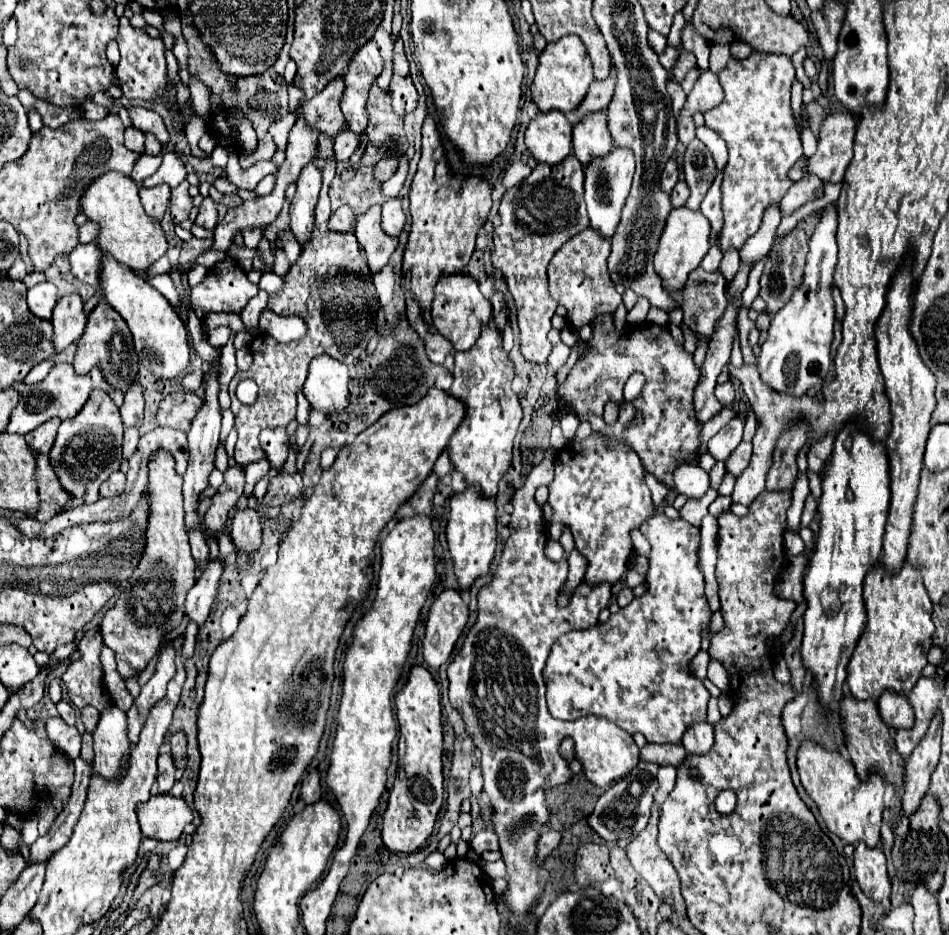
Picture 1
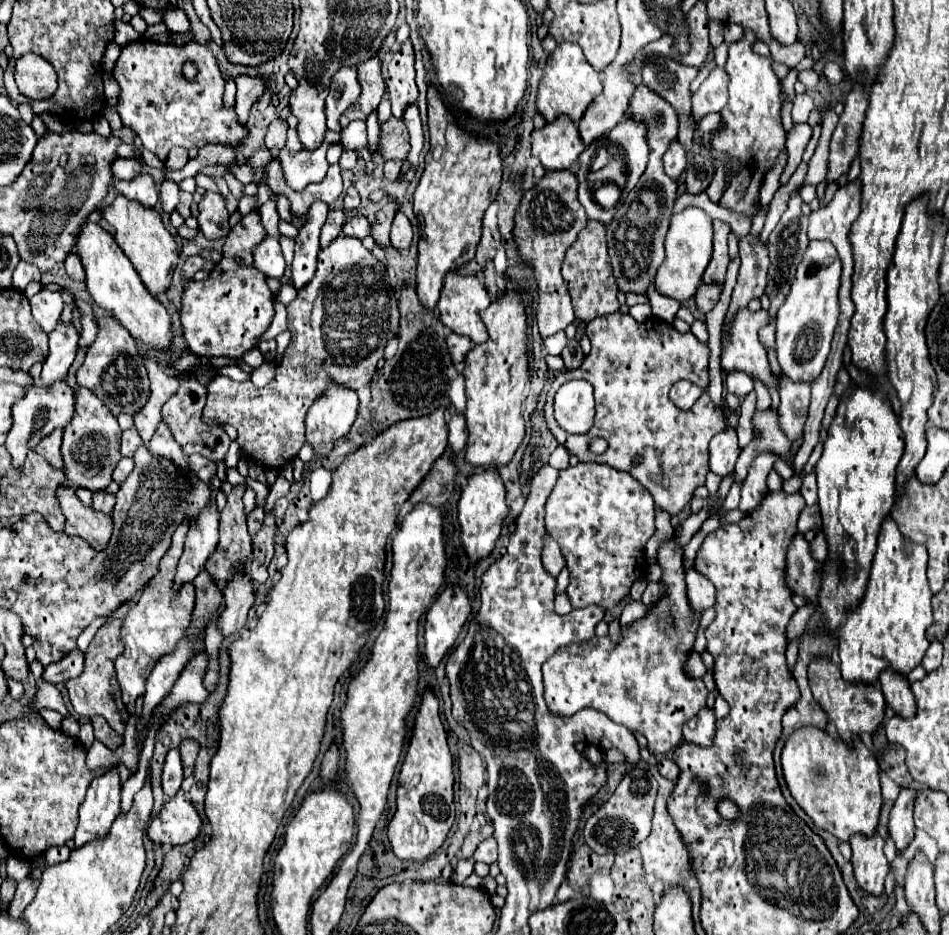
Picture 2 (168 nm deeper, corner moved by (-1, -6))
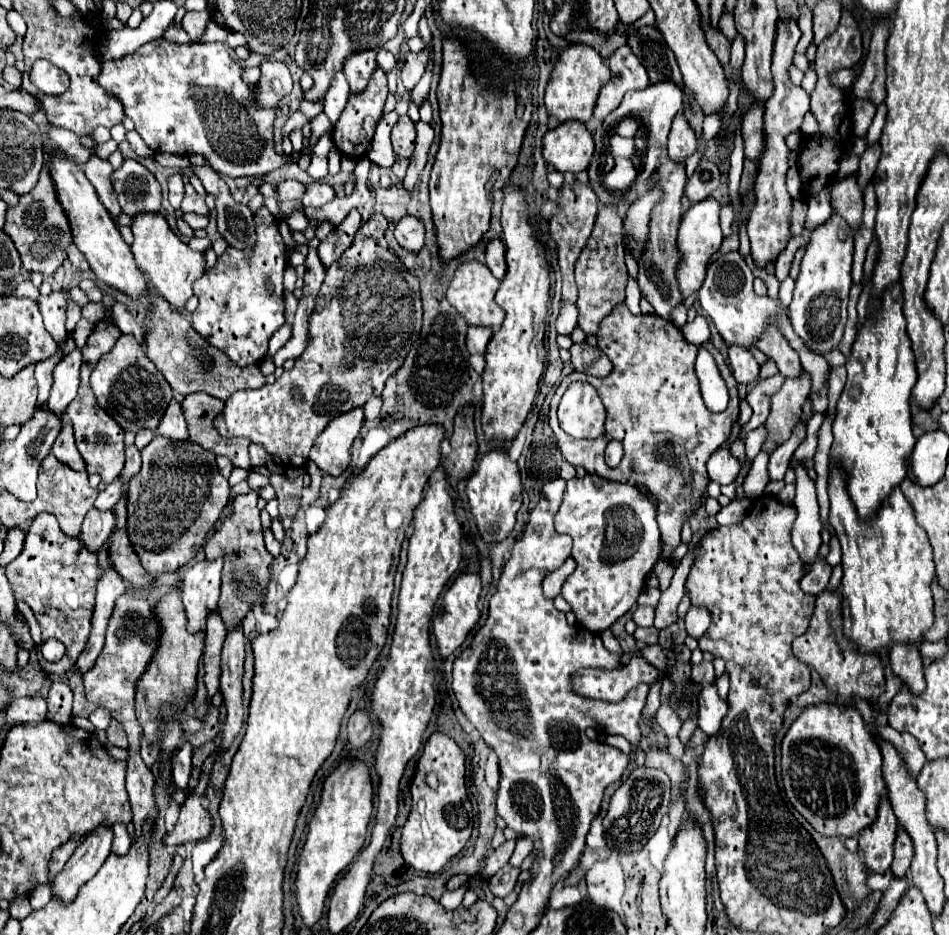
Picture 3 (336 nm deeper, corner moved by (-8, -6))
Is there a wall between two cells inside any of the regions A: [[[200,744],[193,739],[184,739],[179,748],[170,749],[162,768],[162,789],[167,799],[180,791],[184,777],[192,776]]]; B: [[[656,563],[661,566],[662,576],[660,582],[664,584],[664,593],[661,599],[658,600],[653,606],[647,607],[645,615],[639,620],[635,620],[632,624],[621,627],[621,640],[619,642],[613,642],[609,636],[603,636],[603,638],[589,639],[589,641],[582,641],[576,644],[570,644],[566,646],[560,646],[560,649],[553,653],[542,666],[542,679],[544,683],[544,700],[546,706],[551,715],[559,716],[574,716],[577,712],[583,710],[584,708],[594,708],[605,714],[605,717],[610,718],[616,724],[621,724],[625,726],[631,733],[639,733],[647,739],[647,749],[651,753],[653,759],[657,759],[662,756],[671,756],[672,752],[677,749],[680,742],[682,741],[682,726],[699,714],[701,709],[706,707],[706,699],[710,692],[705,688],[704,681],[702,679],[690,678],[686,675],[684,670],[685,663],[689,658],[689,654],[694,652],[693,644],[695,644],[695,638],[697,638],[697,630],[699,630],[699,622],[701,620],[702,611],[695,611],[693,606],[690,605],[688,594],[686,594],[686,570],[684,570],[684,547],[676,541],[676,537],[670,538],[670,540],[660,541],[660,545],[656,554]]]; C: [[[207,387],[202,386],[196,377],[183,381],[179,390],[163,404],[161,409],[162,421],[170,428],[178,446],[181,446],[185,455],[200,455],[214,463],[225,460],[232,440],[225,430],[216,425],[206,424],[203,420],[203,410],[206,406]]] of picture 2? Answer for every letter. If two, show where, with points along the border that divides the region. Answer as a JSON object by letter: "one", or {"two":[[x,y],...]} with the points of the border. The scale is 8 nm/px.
{"A":{"two":[[178,748],[181,762],[184,776]]},"B":"one","C":"one"}

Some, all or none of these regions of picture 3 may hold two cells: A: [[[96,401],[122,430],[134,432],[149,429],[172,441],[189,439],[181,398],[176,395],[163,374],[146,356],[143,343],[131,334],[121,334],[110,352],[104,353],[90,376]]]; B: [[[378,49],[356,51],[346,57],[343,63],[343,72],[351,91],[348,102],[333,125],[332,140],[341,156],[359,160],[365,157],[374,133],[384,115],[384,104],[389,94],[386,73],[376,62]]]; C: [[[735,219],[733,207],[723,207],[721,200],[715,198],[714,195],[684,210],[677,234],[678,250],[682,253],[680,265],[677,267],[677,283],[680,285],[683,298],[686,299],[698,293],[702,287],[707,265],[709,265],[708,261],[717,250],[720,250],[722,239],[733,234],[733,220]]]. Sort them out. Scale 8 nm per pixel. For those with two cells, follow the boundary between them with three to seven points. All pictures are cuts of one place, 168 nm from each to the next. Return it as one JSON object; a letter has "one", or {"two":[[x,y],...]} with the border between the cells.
{"A":{"two":[[177,395],[165,407],[155,431]]},"B":{"two":[[377,66],[364,87],[358,92],[351,93]]},"C":{"two":[[722,206],[718,216],[723,237]]}}

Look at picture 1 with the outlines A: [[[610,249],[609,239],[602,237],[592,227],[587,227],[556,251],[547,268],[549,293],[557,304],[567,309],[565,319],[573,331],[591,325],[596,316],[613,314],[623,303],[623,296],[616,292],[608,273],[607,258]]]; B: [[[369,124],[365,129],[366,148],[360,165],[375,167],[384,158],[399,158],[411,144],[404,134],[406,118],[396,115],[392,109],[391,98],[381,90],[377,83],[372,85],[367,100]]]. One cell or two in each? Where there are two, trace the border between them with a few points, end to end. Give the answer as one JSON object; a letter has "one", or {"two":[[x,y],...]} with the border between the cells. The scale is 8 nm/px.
{"A":"one","B":"one"}

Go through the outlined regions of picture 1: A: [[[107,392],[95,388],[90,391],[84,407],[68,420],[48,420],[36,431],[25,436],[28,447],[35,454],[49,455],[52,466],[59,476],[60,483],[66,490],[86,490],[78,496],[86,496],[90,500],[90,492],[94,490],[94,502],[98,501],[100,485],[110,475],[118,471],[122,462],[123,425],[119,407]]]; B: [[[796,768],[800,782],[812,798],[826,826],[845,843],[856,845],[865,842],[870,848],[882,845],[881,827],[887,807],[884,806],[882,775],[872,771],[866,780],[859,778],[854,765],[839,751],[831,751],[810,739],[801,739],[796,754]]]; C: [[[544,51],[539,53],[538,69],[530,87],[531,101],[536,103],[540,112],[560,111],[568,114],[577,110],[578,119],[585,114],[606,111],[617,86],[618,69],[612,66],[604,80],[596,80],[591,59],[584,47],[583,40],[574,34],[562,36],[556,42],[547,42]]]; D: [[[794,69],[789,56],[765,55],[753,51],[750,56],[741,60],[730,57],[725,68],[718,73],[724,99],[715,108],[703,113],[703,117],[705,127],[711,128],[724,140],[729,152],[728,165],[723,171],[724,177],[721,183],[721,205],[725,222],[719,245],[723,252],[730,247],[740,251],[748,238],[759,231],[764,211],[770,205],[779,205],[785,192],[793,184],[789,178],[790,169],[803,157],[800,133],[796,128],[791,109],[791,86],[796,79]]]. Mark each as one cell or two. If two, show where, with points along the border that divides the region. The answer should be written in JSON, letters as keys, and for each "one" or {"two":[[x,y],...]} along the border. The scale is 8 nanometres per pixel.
{"A":{"two":[[61,421],[55,438],[49,454]]},"B":"one","C":{"two":[[594,78],[586,94],[577,109]]},"D":"one"}

